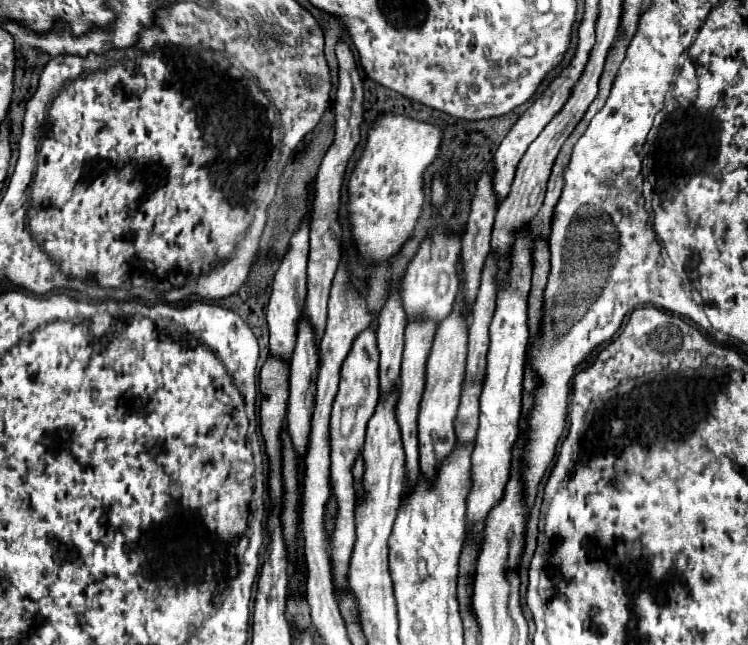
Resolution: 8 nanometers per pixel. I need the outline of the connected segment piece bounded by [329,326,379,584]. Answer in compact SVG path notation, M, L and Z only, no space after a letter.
M369 326L365 332L361 332L355 338L355 344L351 346L351 352L347 354L343 366L341 366L341 382L339 382L339 392L333 402L333 412L331 412L331 484L333 492L339 502L339 516L331 540L331 560L335 566L335 578L341 584L351 552L355 546L355 490L353 490L353 476L351 476L351 466L357 458L357 454L363 448L365 440L365 428L369 418L375 412L377 400L379 400L379 348L375 340L375 330Z

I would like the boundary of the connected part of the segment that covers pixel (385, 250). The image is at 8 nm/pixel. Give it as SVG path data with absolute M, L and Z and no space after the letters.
M387 114L369 130L363 158L349 178L349 220L365 260L387 260L413 232L423 210L421 174L437 158L439 144L441 132L435 126L407 116Z

